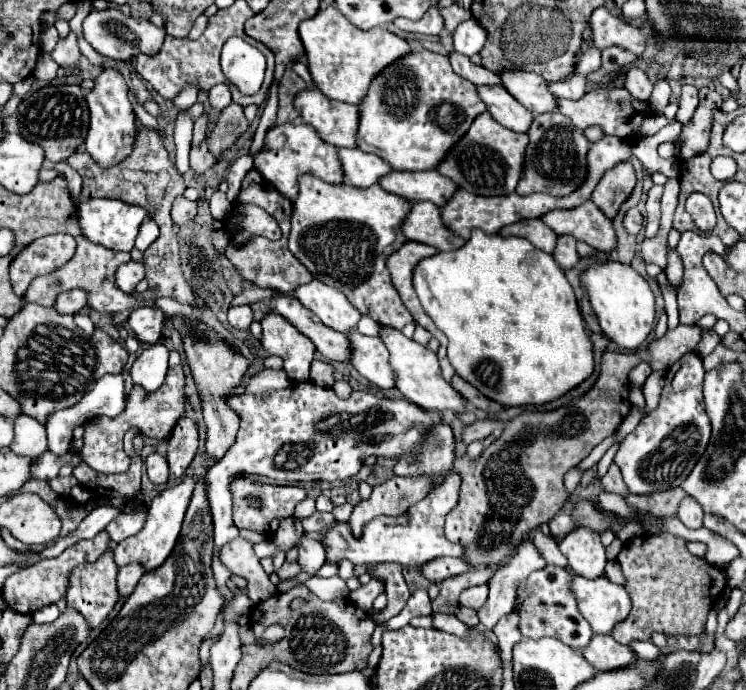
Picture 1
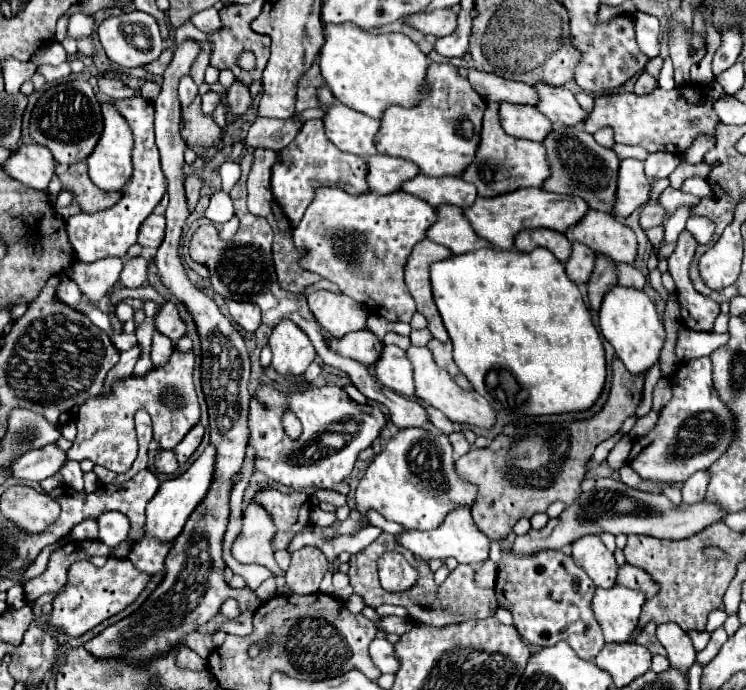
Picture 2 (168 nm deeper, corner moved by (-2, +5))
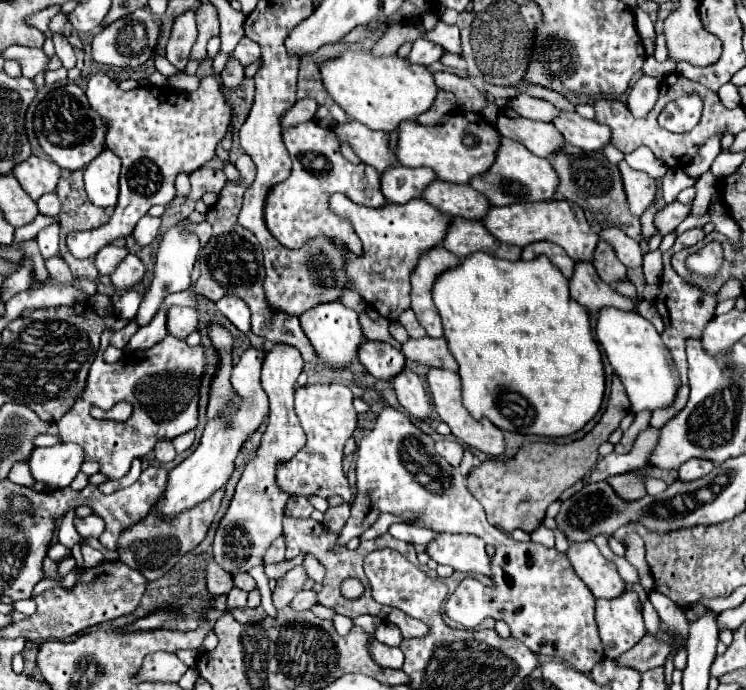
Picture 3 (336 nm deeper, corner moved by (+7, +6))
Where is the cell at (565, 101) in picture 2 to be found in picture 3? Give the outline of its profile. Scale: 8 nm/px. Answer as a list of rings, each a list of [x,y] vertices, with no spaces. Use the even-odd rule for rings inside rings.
[[[561,112],[559,120],[553,124],[569,144],[583,148],[583,152],[601,152],[611,140],[611,130],[607,126],[595,120],[585,120],[575,112]]]

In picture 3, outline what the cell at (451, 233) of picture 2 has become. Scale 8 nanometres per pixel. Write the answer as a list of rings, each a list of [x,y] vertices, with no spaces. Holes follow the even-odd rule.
[[[453,218],[449,234],[443,242],[443,246],[457,254],[461,260],[471,256],[473,252],[487,252],[497,258],[507,258],[507,260],[519,260],[521,258],[521,248],[519,246],[509,246],[505,242],[495,240],[491,232],[481,222],[475,220],[459,220]]]

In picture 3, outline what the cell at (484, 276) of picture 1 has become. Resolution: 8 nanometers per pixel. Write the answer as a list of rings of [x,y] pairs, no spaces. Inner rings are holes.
[[[475,252],[475,256],[469,256],[459,264],[459,268],[447,270],[441,274],[441,278],[433,286],[433,300],[435,306],[441,314],[445,336],[449,340],[451,354],[455,356],[459,364],[459,376],[463,382],[463,406],[469,410],[469,414],[475,420],[487,418],[493,422],[499,430],[507,432],[521,432],[525,436],[547,436],[547,438],[565,438],[575,432],[579,432],[601,408],[603,394],[605,394],[605,372],[603,372],[603,362],[601,362],[601,350],[591,334],[591,322],[589,322],[589,312],[575,300],[571,300],[569,294],[569,280],[555,268],[545,256],[539,256],[539,260],[501,260],[493,258],[487,252]]]

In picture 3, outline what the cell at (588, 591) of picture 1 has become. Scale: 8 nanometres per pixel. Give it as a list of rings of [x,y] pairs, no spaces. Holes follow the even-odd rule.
[[[627,590],[615,600],[597,600],[595,620],[607,658],[617,658],[631,650],[645,634],[641,602],[637,592]]]

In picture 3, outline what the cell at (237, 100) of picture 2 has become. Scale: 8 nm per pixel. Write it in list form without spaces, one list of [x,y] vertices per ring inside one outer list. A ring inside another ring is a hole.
[[[229,58],[227,60],[227,64],[225,64],[225,70],[221,72],[221,80],[223,80],[223,86],[227,86],[227,88],[235,88],[235,86],[239,86],[241,84],[241,80],[243,80],[243,64],[239,62],[239,60],[233,60],[233,58]]]

